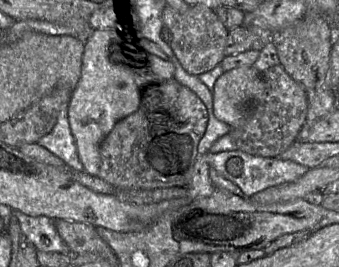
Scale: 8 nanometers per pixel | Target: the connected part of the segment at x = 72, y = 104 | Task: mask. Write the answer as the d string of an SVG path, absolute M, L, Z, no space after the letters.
M106 30L90 32L84 42L81 75L68 104L68 123L83 171L92 176L98 174L98 150L101 142L116 123L136 111L145 88L160 77L173 75L173 70L174 65L167 54L146 48L137 41L115 32Z

